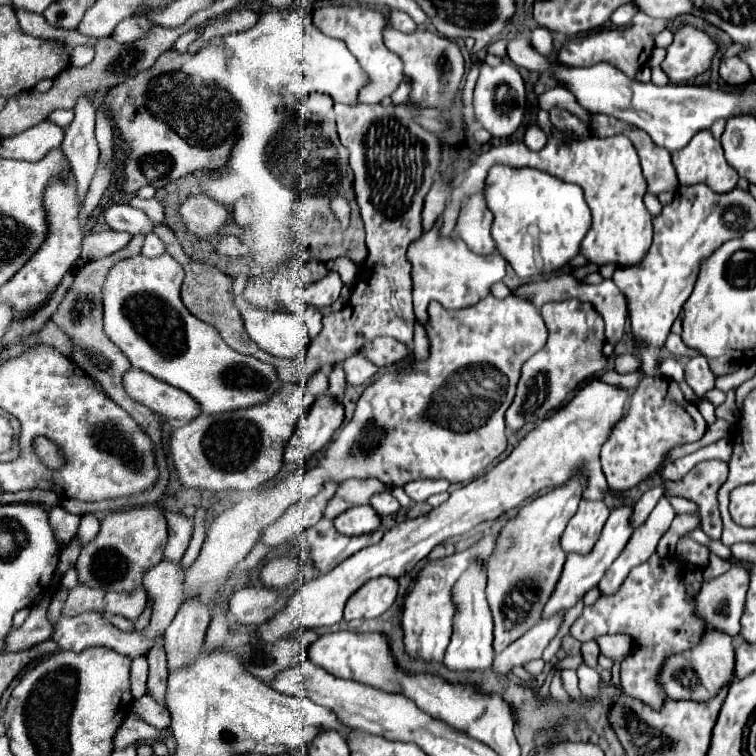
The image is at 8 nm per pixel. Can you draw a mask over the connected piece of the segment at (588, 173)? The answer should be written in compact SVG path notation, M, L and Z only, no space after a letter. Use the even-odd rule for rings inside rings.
M538 112L538 124L548 136L548 144L532 152L524 142L512 142L502 146L492 146L490 150L476 156L464 170L464 180L452 192L452 203L444 211L444 234L454 230L465 199L480 191L486 182L488 170L496 164L510 168L536 168L550 176L558 176L564 182L578 184L584 190L586 204L592 210L592 228L584 238L582 254L594 264L614 262L618 266L634 266L648 254L652 244L652 216L648 214L642 196L646 194L646 180L640 170L636 148L626 136L610 136L610 138L568 138L558 132L550 120L548 112ZM624 242L624 244L622 244Z

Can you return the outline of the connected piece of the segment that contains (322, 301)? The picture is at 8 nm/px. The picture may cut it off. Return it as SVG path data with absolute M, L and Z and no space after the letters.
M328 274L326 278L318 280L316 284L308 286L304 290L304 300L312 306L330 306L338 296L340 296L340 290L342 290L342 280L338 274Z

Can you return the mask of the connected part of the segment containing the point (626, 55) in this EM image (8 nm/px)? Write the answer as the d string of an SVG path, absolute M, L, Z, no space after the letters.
M636 14L632 18L632 26L624 28L624 30L618 30L618 28L606 28L598 34L592 34L592 36L586 36L578 42L566 42L560 52L558 52L558 60L562 64L572 64L572 66L588 66L588 64L598 64L598 62L610 62L610 64L616 64L616 68L620 68L626 76L636 76L638 68L642 66L642 58L644 58L644 64L648 62L648 56L652 54L654 50L654 34L662 32L666 28L666 20L654 20L650 16L644 16L644 14Z

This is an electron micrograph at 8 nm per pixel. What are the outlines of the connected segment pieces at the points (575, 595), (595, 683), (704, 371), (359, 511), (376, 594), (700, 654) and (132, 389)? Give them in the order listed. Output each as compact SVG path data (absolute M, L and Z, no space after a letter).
M624 506L624 508L616 508L610 512L608 520L606 520L606 526L602 530L602 536L600 540L596 542L594 550L588 554L588 556L580 556L580 554L568 554L566 558L566 564L564 564L564 570L562 570L562 576L556 584L556 590L552 592L552 596L548 598L544 610L542 610L542 618L550 618L554 614L560 614L560 612L566 612L570 610L578 600L584 598L584 594L592 588L598 586L598 582L602 580L604 572L610 568L610 564L618 558L618 554L624 550L628 538L632 536L632 526L630 526L630 514L632 514L632 508L630 506Z
M582 664L577 669L579 689L586 698L596 700L600 696L600 674L596 670Z
M696 356L686 364L686 382L694 390L698 398L702 398L708 390L714 388L716 376L708 366L708 360L704 356Z
M372 506L350 508L348 512L342 512L338 518L334 518L334 526L344 534L370 534L378 530L380 524L382 518L374 512Z
M380 576L376 580L368 580L360 592L354 592L352 598L348 598L348 604L344 608L344 620L354 618L378 618L386 610L392 608L394 600L398 596L398 580L390 576Z
M708 630L696 648L668 660L662 670L660 682L664 684L664 688L668 688L668 696L672 696L674 700L710 700L724 686L732 684L734 662L734 638L726 636L720 630Z
M130 368L124 374L124 388L126 392L136 398L140 404L148 406L152 412L172 418L172 420L184 420L190 422L200 414L200 404L192 400L184 390L168 386L166 382Z

